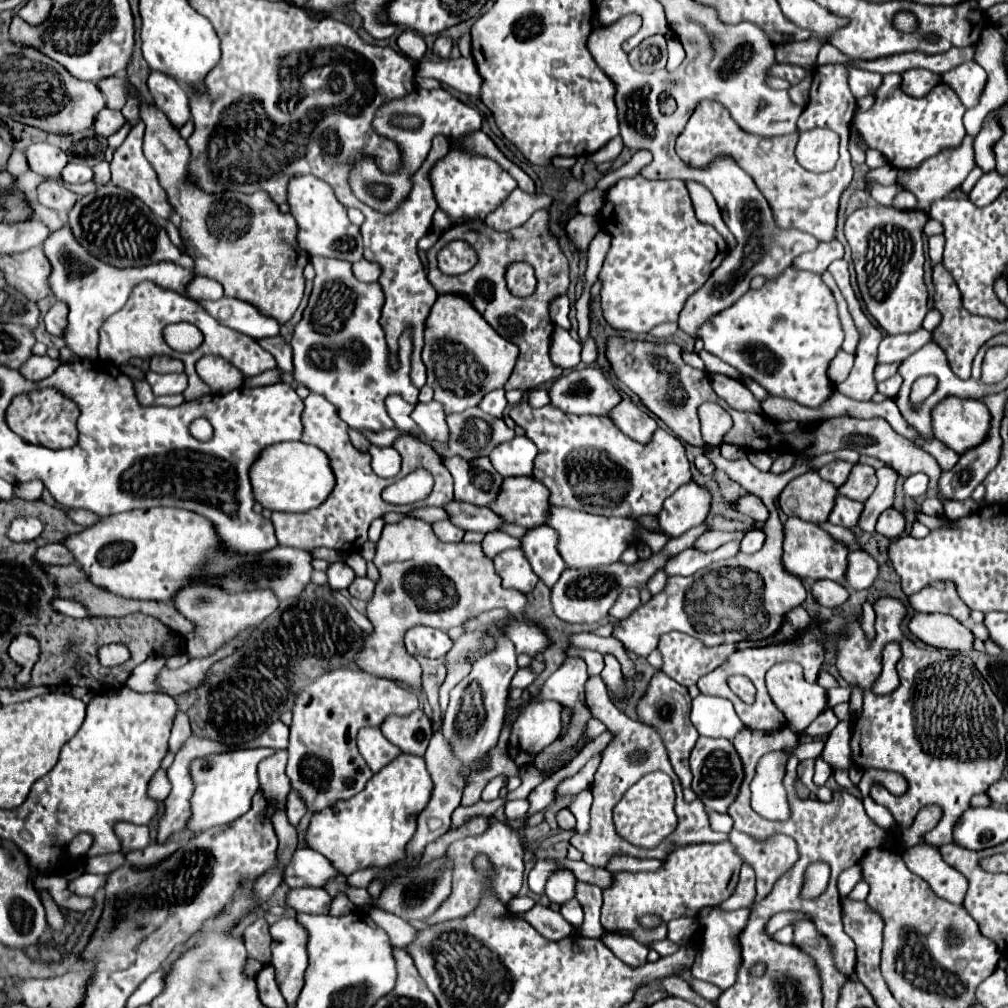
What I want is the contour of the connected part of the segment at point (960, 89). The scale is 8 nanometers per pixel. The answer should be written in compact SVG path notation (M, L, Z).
M973 60L943 74L943 82L949 84L957 92L957 96L961 98L965 108L971 108L977 104L977 96L981 94L983 86L985 86L985 78L987 78L985 70L979 68L977 62L973 62Z

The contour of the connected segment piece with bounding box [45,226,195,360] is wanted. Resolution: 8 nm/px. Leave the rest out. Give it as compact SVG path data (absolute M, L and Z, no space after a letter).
M67 226L53 232L45 240L45 256L49 258L49 262L53 266L53 272L49 278L51 292L55 294L57 300L61 300L69 306L67 326L63 332L65 346L71 348L79 358L89 358L89 360L97 358L99 326L127 302L127 296L135 284L139 284L143 280L153 280L155 284L181 294L185 290L185 284L195 274L193 270L181 268L179 264L173 264L173 262L159 262L159 264L151 264L151 266L143 266L143 268L125 268L125 270L113 268L113 266L93 258L89 252L85 252L85 248L81 248L81 244L73 238L73 234Z

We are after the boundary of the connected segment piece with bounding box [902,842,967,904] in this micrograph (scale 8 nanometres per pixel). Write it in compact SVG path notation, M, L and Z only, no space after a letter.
M921 842L906 849L902 858L909 870L928 882L937 896L949 900L951 904L963 904L967 878L943 862L939 846Z

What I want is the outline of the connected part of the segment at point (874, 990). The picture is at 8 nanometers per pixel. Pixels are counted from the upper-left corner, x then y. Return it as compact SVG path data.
M841 898L841 914L843 914L843 926L847 936L857 944L857 978L869 988L877 1006L879 1004L895 1004L891 992L887 990L887 984L879 972L879 954L881 954L881 934L883 934L883 920L877 912L873 912L867 902L857 902L851 898Z

